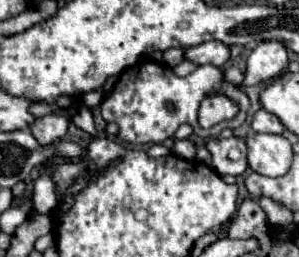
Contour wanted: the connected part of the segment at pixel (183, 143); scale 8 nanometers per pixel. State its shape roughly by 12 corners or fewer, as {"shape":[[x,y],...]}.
{"shape":[[175,139],[171,151],[183,159],[195,159],[197,143]]}

